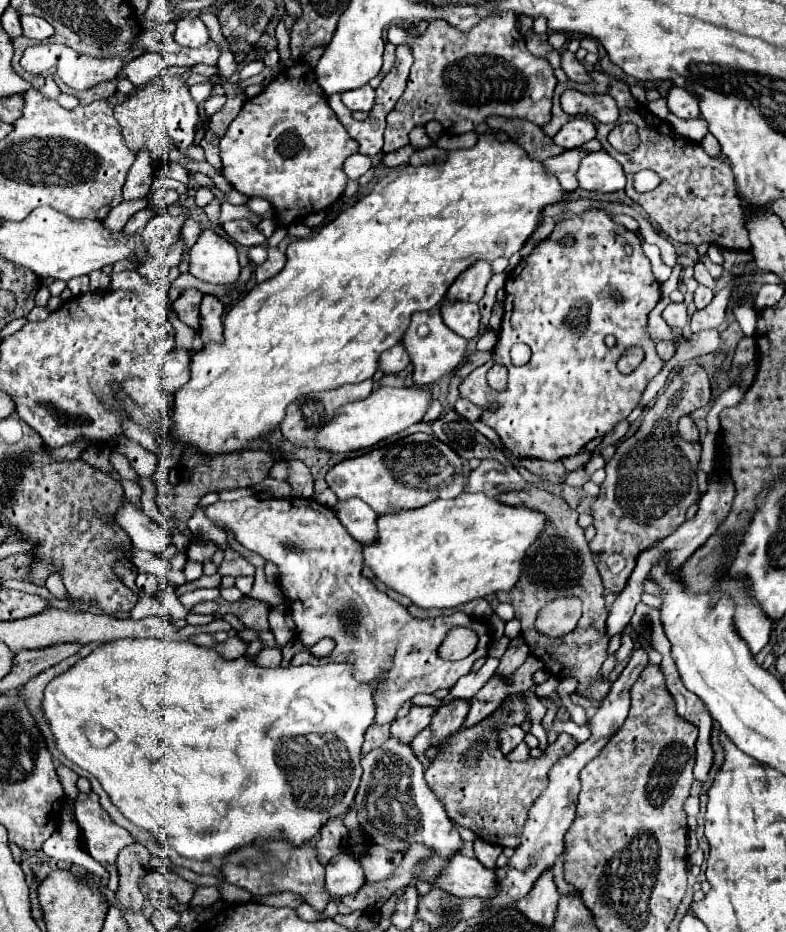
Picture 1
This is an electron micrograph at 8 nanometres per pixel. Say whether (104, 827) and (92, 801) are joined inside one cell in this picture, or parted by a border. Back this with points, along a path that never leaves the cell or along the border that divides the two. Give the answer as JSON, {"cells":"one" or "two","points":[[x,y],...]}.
{"cells":"one","points":[[103,827]]}

